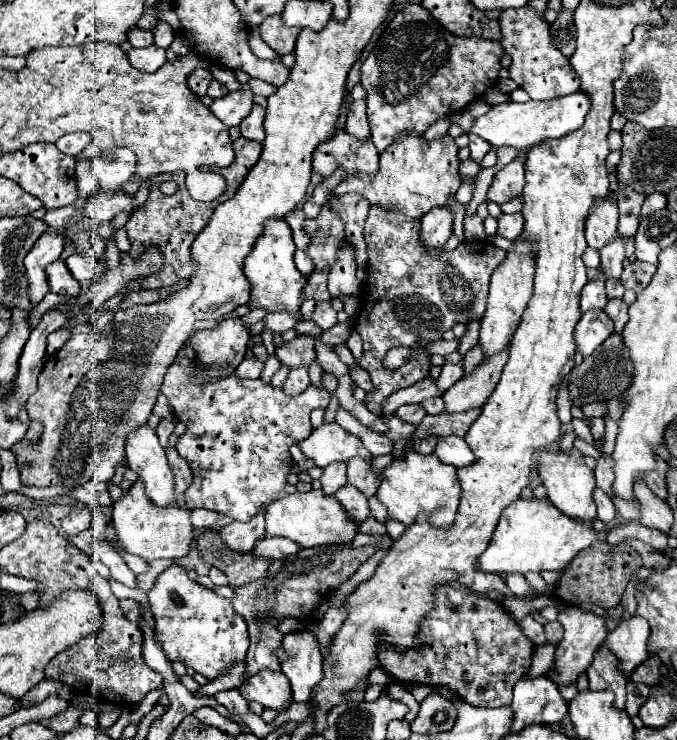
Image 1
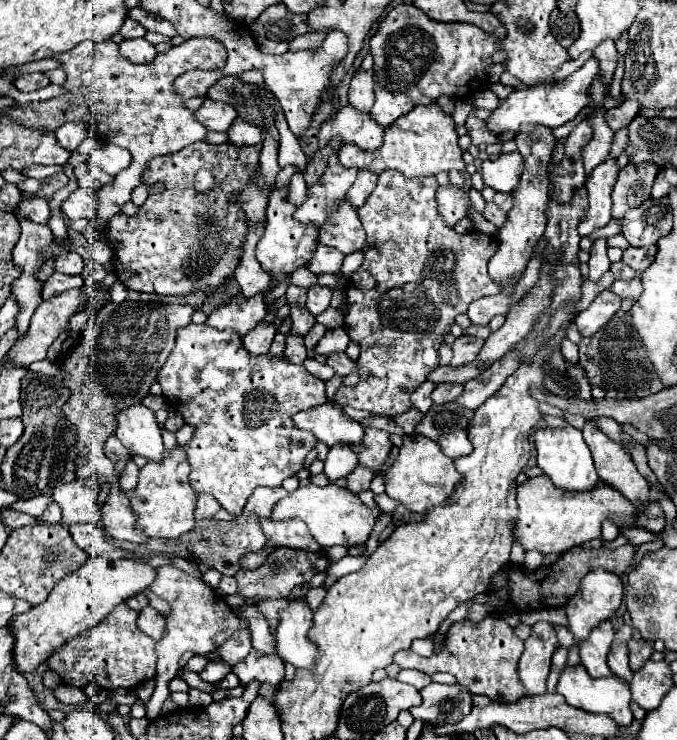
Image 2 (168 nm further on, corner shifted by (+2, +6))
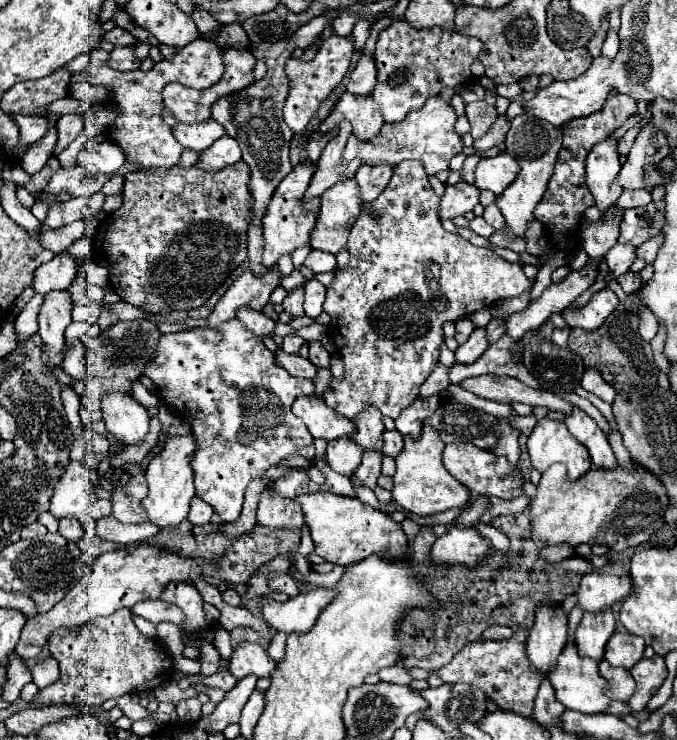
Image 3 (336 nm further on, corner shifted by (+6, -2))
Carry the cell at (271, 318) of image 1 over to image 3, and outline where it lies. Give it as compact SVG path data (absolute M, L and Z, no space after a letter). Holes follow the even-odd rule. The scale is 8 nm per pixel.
M294 270L292 274L288 274L288 276L284 276L284 278L280 280L280 286L286 288L286 290L294 290L294 288L300 286L302 282L304 282L304 278L302 278L300 270Z

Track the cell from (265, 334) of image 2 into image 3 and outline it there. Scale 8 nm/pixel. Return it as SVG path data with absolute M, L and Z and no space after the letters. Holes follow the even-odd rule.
M250 306L238 308L238 318L240 318L240 320L244 322L244 326L250 328L250 330L254 332L254 336L258 336L258 338L268 336L268 334L274 330L274 326L276 326L276 322L270 320L262 310L254 310L254 308L250 308Z

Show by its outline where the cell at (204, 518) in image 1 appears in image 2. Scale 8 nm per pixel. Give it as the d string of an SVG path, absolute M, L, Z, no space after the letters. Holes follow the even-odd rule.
M198 494L198 504L196 504L196 510L194 510L194 516L196 520L202 520L202 518L214 518L214 514L220 510L220 504L210 498L208 494Z

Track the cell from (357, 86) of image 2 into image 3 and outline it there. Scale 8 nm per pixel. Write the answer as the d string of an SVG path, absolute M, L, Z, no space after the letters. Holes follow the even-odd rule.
M362 54L356 68L352 70L346 90L350 90L352 94L372 94L376 86L376 66L374 66L374 58Z

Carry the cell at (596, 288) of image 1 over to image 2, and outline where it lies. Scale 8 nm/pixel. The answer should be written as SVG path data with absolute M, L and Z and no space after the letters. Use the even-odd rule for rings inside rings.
M600 238L600 240L596 240L592 244L588 266L590 266L588 280L592 280L592 282L598 282L602 278L602 274L610 268L610 260L606 256L606 240L604 238Z

